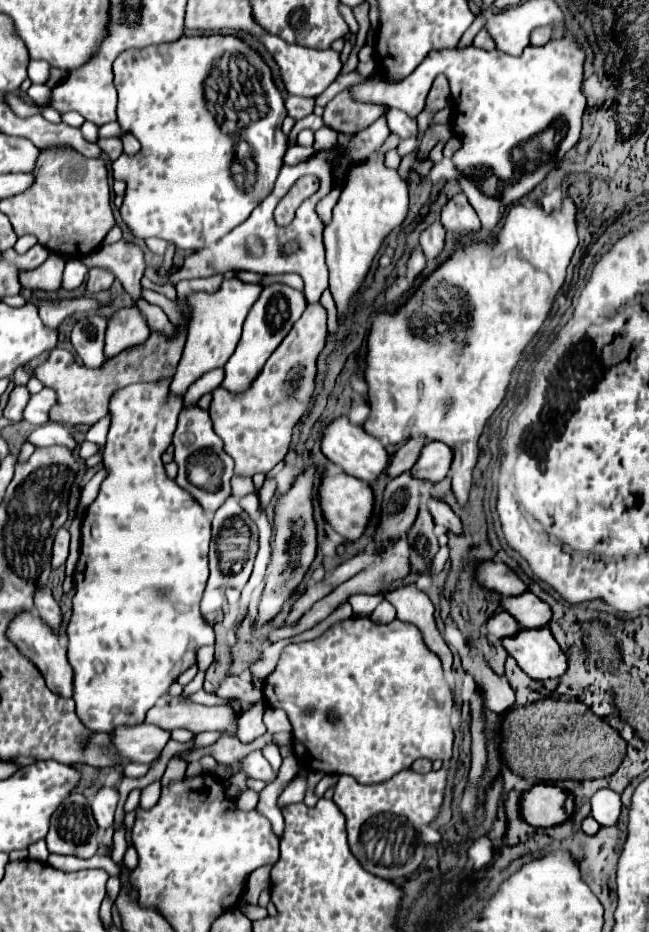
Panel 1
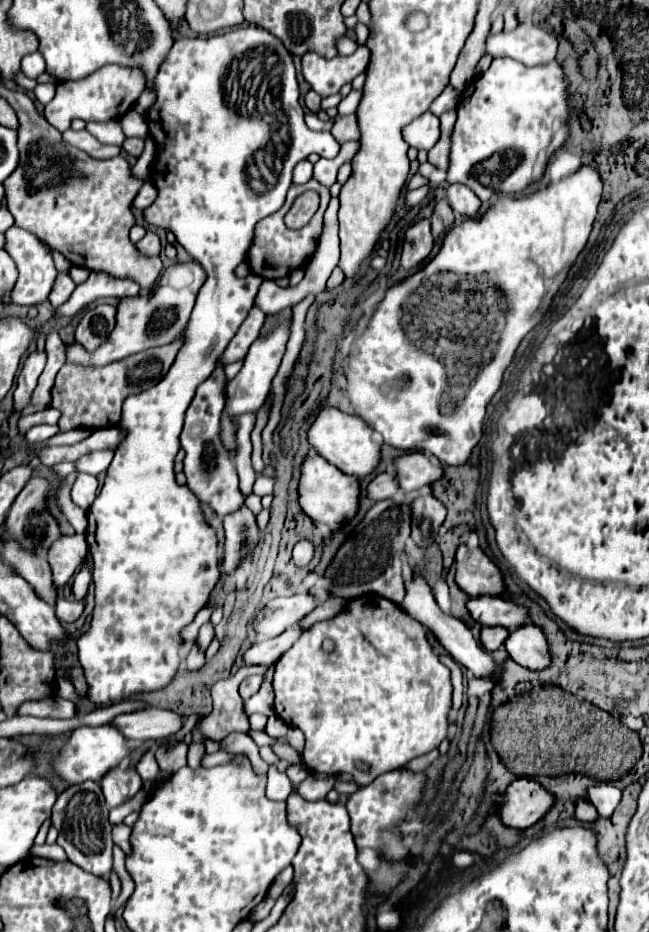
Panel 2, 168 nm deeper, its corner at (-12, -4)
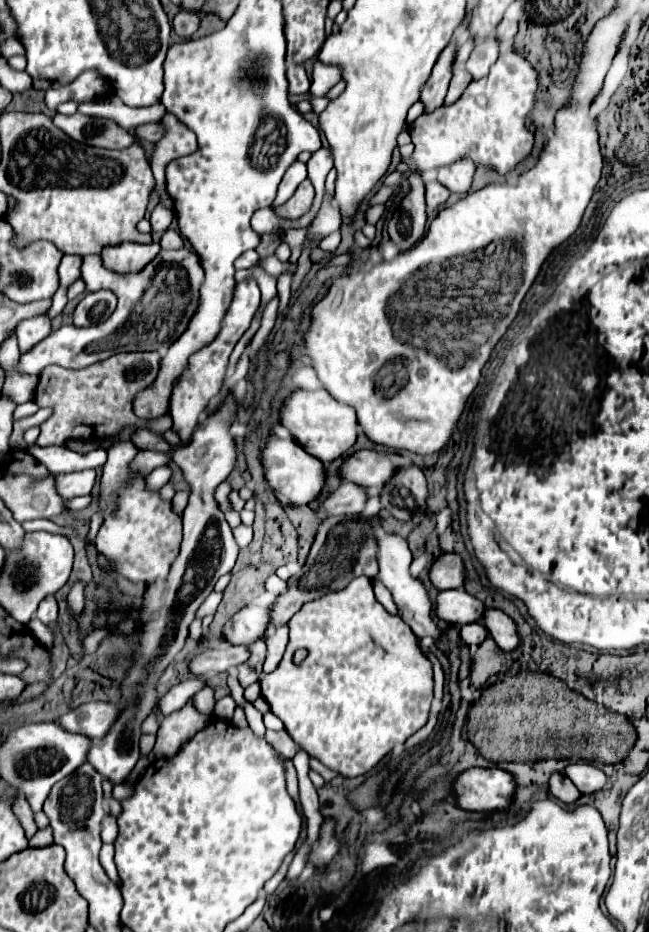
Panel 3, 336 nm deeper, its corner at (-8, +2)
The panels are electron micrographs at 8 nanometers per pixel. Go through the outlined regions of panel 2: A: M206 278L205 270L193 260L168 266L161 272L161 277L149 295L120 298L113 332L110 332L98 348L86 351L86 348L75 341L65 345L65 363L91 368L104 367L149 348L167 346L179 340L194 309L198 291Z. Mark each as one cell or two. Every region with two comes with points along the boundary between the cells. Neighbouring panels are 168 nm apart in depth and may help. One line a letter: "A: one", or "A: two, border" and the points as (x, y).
A: one

